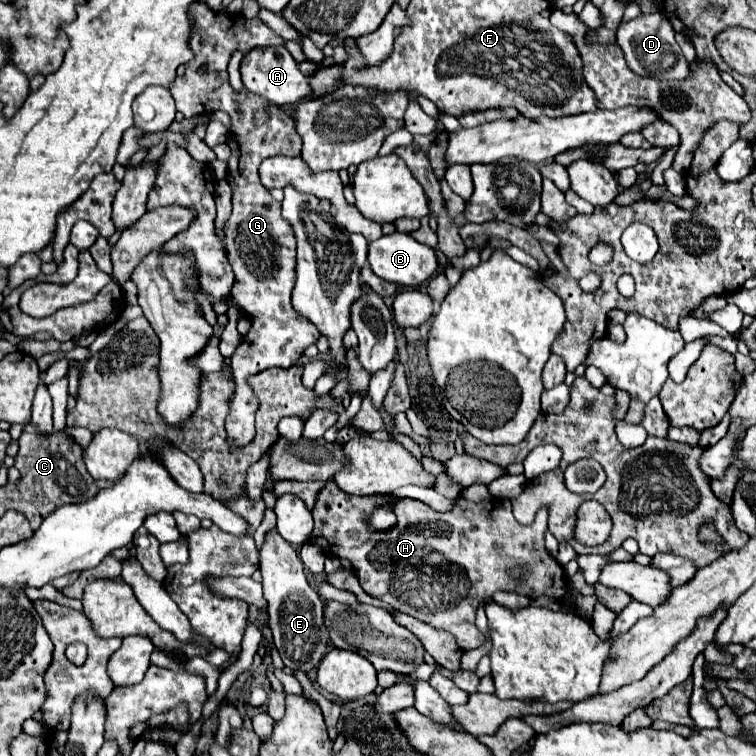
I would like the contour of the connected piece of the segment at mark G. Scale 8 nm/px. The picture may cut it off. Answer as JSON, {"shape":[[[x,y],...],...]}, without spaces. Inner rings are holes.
{"shape":[[[206,3],[192,5],[194,19],[194,35],[192,35],[192,51],[194,59],[184,67],[178,67],[176,79],[172,81],[170,93],[176,101],[176,109],[184,117],[198,115],[202,111],[224,111],[230,115],[230,139],[228,145],[232,155],[228,159],[228,173],[234,179],[232,189],[232,215],[224,225],[226,237],[226,253],[228,261],[236,273],[236,283],[232,287],[230,297],[238,303],[242,313],[250,319],[252,327],[248,335],[242,337],[240,345],[232,353],[232,371],[234,371],[234,395],[230,399],[230,413],[226,417],[226,433],[230,447],[246,447],[256,431],[254,431],[254,413],[260,405],[256,393],[252,391],[248,377],[260,373],[270,367],[296,365],[298,357],[306,347],[318,341],[320,333],[314,327],[308,327],[304,319],[296,319],[296,311],[292,311],[290,295],[296,283],[296,237],[294,229],[280,215],[280,203],[272,199],[266,187],[260,185],[258,167],[266,157],[272,155],[300,155],[302,139],[296,135],[294,119],[284,113],[278,105],[268,103],[266,99],[258,99],[256,93],[248,89],[234,91],[228,83],[226,65],[234,51],[248,53],[256,47],[272,47],[284,45],[284,39],[276,35],[260,17],[246,19],[242,13],[228,11],[212,11]],[[202,65],[206,73],[200,73]],[[266,109],[270,119],[266,125],[254,125],[254,111]]]}

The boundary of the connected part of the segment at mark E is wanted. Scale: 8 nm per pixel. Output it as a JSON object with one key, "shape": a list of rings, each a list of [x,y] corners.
{"shape":[[[270,529],[260,547],[260,573],[264,585],[264,599],[268,601],[270,629],[274,635],[274,645],[290,669],[300,669],[310,673],[318,667],[320,659],[328,651],[328,629],[324,627],[324,607],[320,595],[310,587],[304,563],[296,549],[288,545],[276,529]]]}

